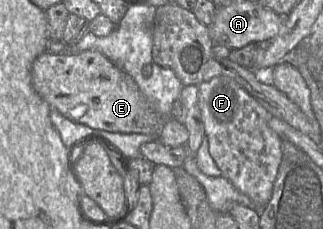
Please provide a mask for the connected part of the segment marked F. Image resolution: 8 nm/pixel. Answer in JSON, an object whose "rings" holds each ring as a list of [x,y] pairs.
{"rings":[[[217,76],[201,83],[198,92],[211,157],[222,176],[261,210],[272,197],[283,159],[283,140],[269,127],[269,112],[243,87],[226,76]]]}

